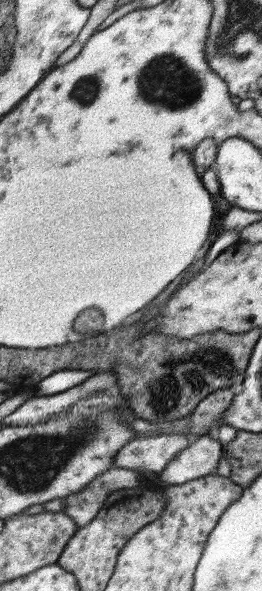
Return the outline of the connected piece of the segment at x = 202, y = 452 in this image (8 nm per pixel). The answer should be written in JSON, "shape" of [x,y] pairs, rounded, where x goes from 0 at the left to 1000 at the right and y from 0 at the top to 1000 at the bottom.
{"shape":[[[824,736],[756,739],[687,761],[599,805],[634,819],[695,821],[733,810],[771,810],[828,800],[851,753]]]}

